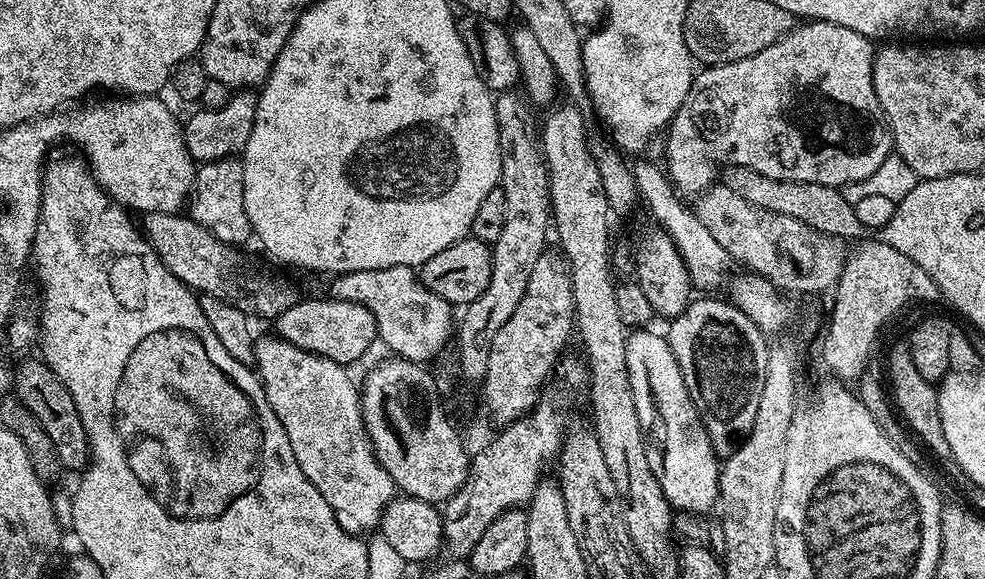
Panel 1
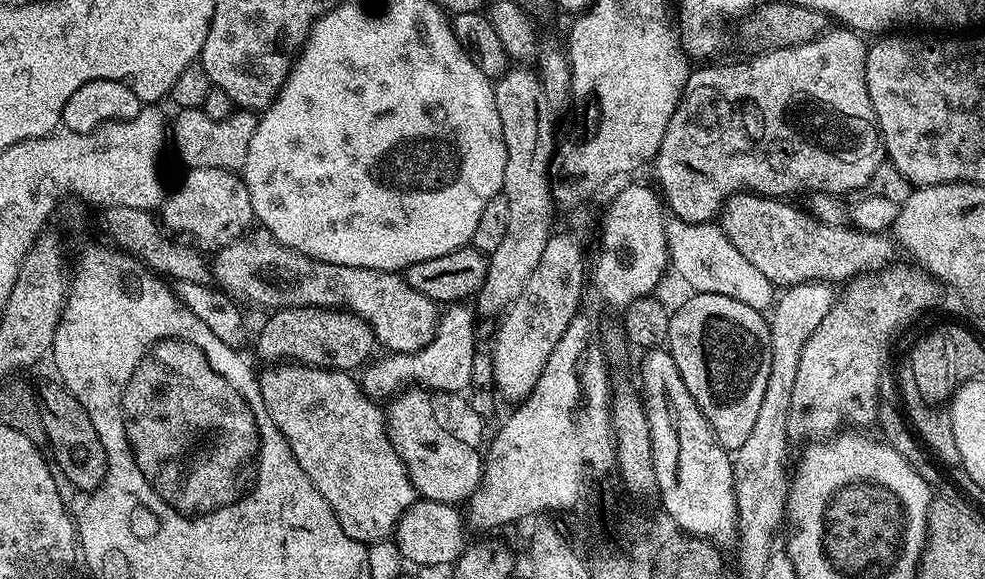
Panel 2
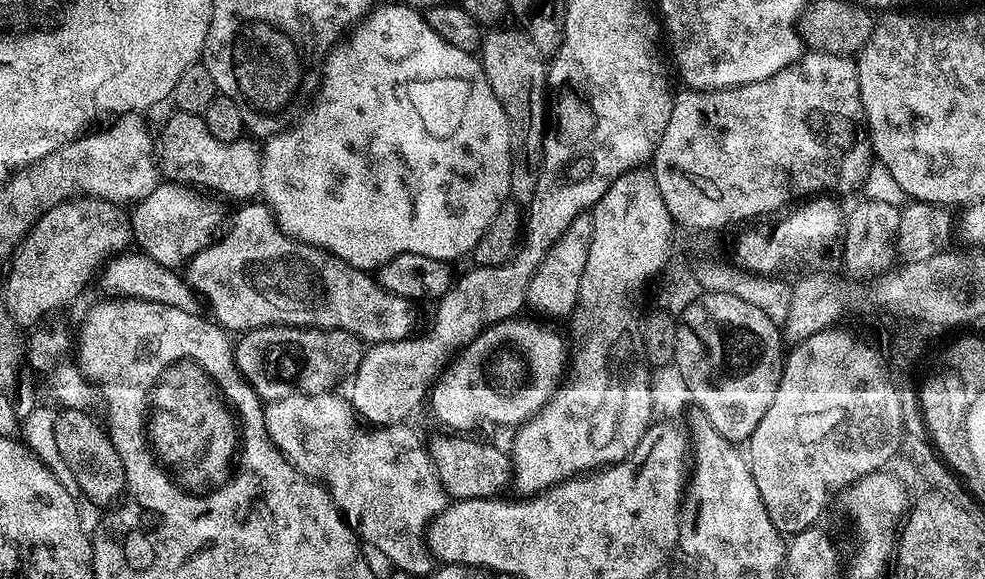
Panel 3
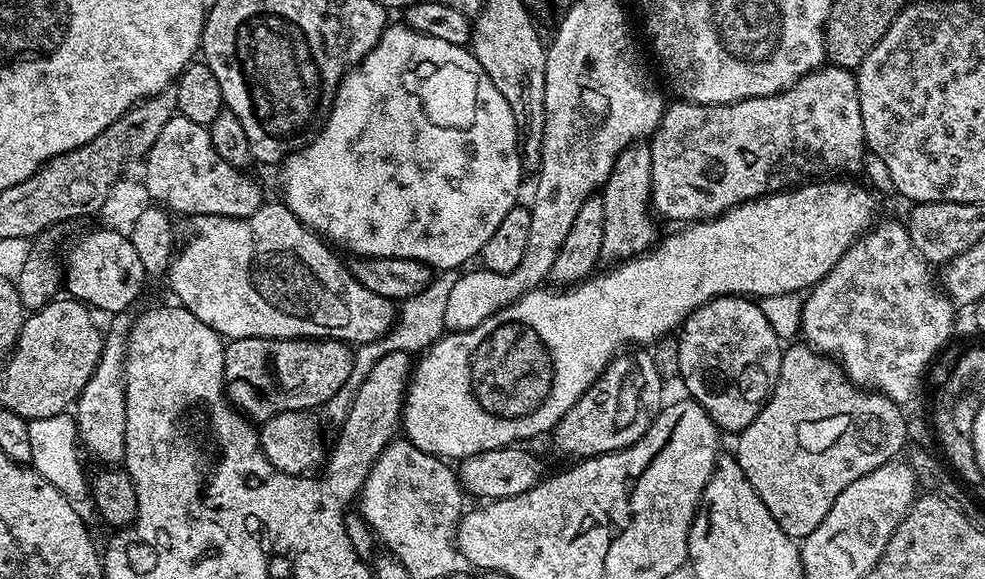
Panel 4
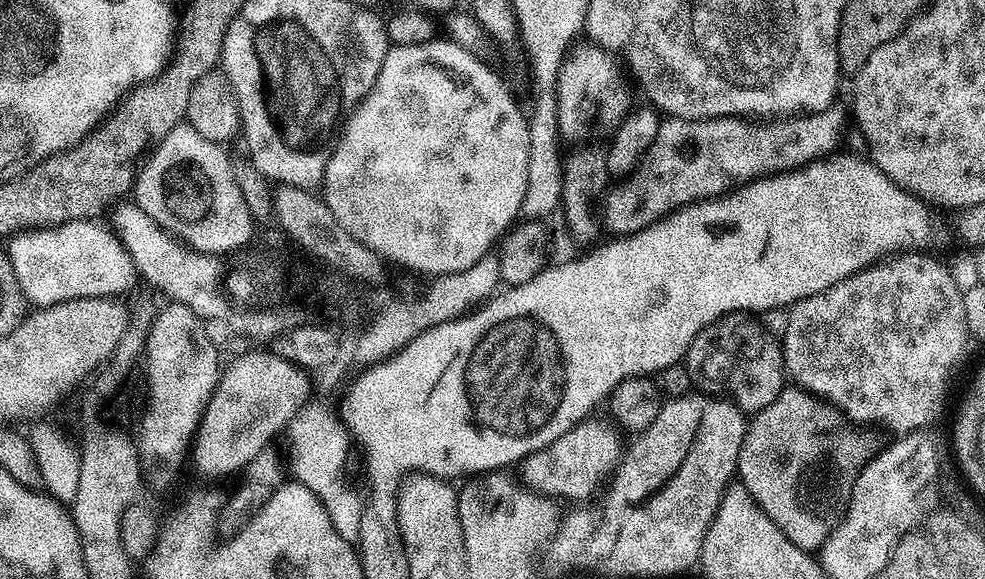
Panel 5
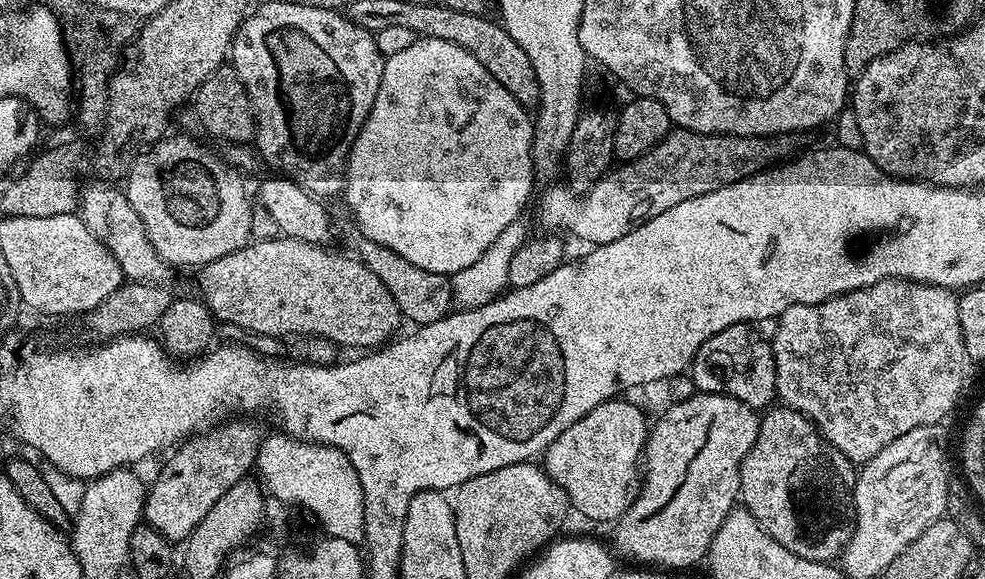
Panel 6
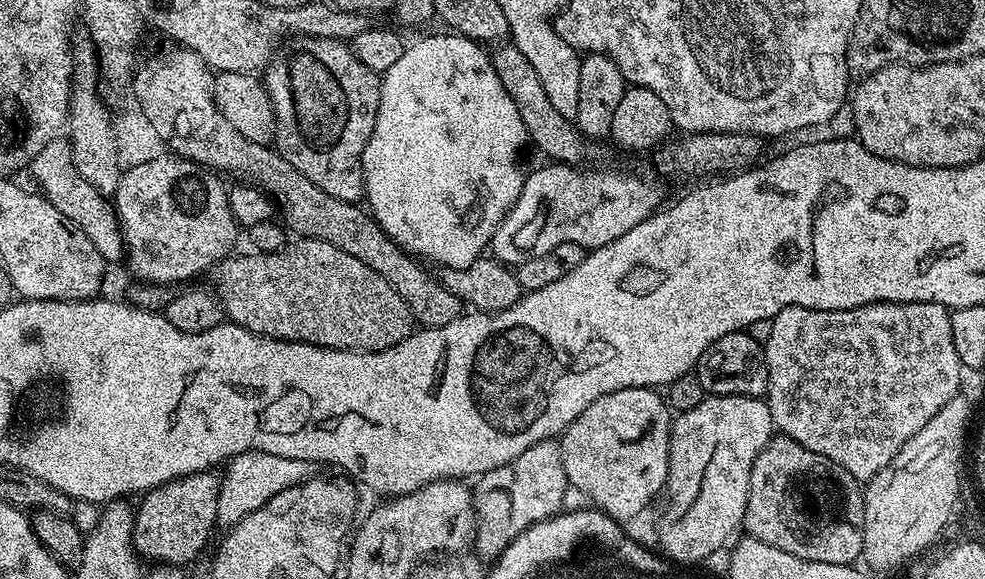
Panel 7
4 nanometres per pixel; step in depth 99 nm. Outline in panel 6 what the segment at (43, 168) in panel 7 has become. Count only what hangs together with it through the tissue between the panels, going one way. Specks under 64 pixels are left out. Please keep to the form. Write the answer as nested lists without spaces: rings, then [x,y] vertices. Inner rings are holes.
[[[92,184],[88,189],[83,189],[80,192],[78,215],[86,230],[90,230],[90,234],[94,234],[94,238],[98,238],[98,242],[102,242],[110,254],[114,254],[114,262],[118,262],[125,281],[158,284],[169,279],[169,265],[154,250],[142,220],[138,214],[134,214],[134,206],[130,206],[128,196],[119,187]]]

